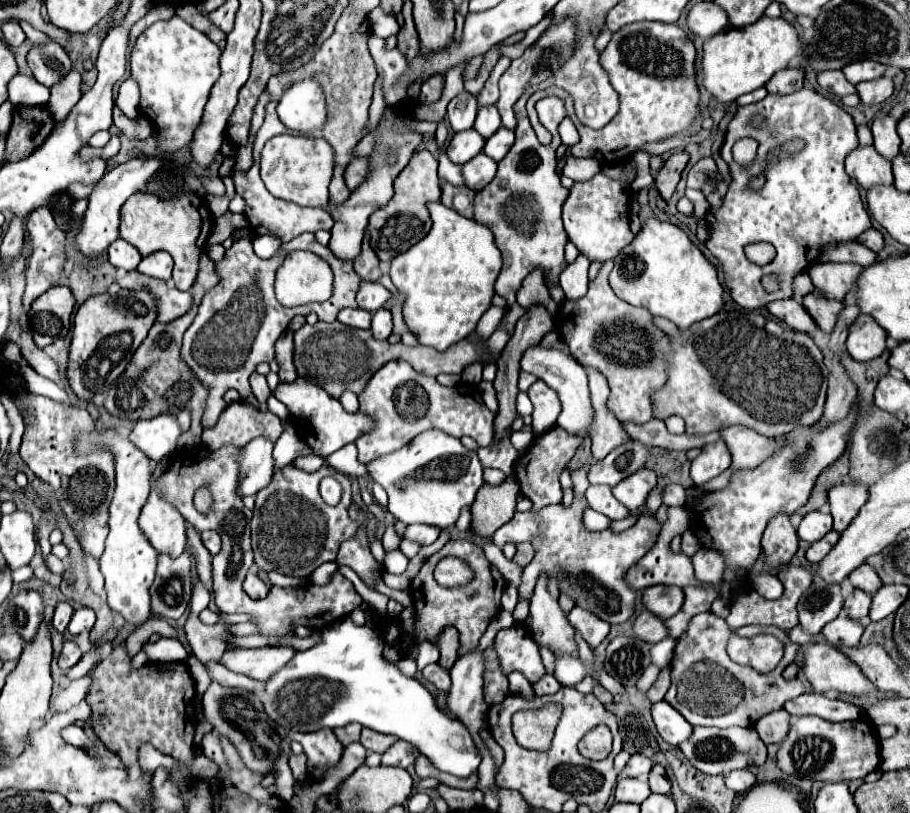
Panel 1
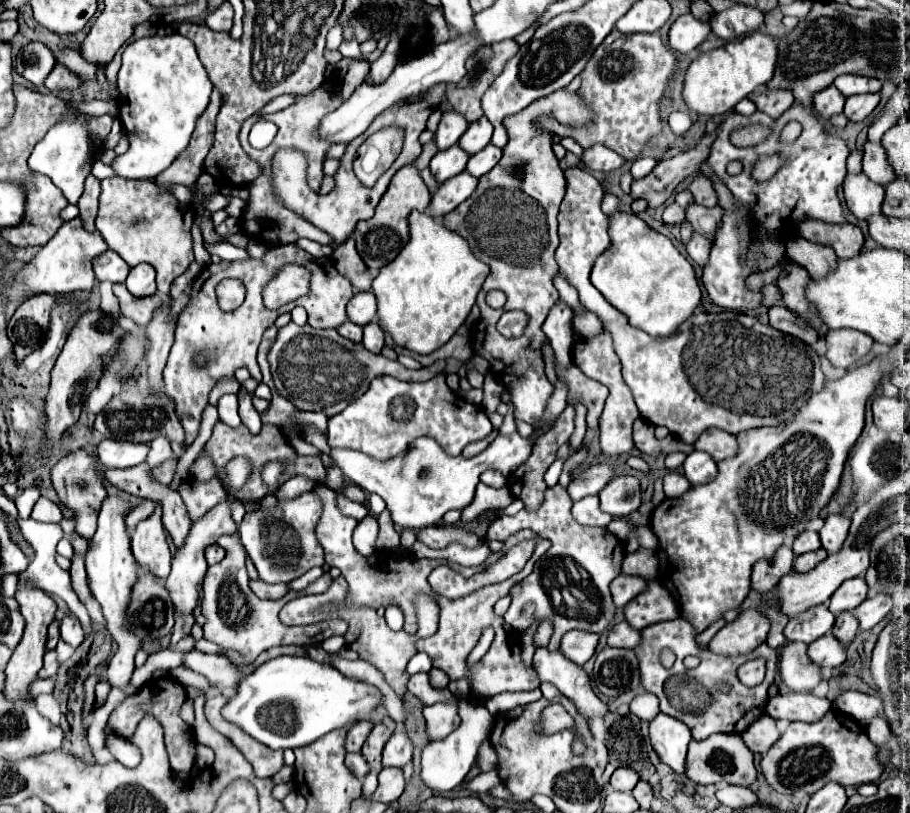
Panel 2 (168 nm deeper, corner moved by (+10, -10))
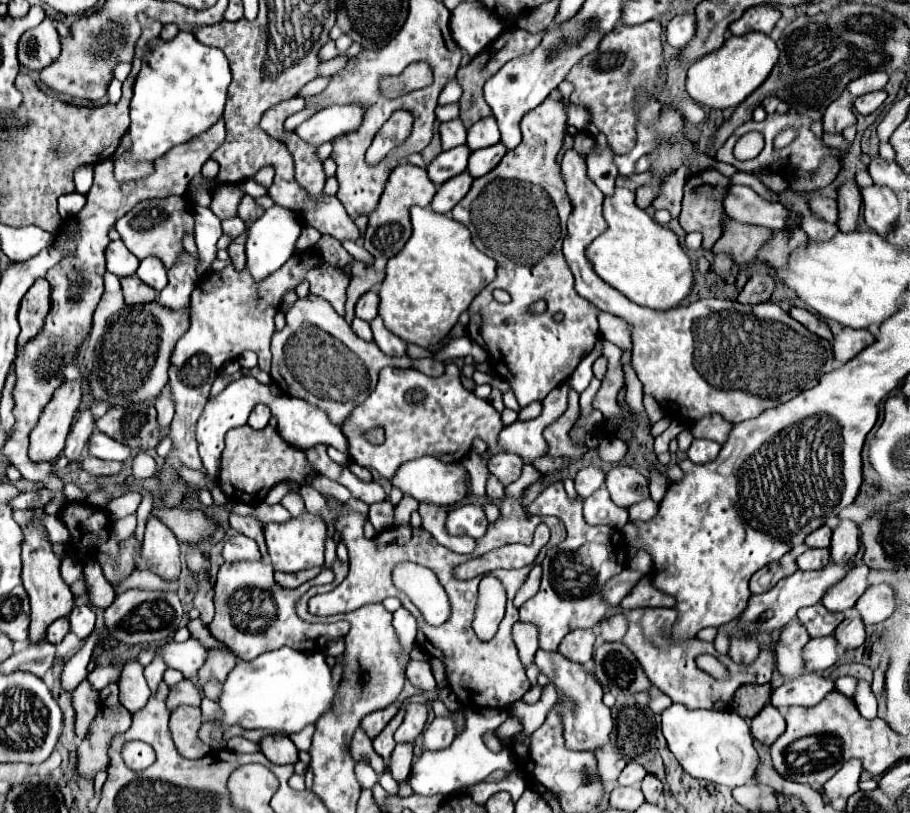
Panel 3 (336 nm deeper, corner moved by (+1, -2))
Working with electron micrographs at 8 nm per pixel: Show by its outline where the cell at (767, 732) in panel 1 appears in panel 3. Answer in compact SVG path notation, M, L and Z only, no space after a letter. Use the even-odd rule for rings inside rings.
M767 703L753 719L751 719L751 733L759 743L771 745L781 733L785 731L785 719L783 715Z

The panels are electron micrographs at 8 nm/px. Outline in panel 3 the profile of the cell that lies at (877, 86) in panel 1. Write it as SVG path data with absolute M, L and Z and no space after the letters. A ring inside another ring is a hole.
M875 91L875 93L865 93L855 99L855 109L861 115L871 115L875 109L881 107L881 103L887 99L885 91Z

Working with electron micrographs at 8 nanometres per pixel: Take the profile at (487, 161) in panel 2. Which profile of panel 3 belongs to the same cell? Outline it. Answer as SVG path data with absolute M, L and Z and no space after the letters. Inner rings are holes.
M503 143L485 147L485 149L477 149L477 151L473 151L471 157L469 157L467 173L471 173L471 175L477 179L477 177L489 173L489 171L501 161L503 155L505 155L505 145L503 145Z

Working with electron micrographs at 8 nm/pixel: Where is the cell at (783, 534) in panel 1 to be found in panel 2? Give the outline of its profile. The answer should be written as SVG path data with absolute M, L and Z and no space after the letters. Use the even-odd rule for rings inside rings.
M782 545L782 547L778 547L778 551L774 553L772 559L758 561L752 567L752 589L760 591L760 593L768 593L772 587L778 585L778 581L784 575L790 573L792 559L794 559L792 549Z

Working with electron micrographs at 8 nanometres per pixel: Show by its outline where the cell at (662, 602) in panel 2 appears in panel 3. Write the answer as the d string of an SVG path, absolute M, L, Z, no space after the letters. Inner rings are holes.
M645 575L639 585L635 585L635 591L623 599L621 607L623 609L635 609L635 607L673 607L675 599L671 595L665 595L657 591L651 583L651 579Z

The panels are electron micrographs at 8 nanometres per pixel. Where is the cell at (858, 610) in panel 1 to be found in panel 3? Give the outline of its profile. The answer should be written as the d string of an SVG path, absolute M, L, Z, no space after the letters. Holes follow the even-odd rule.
M845 619L833 635L843 649L857 649L865 641L865 625L861 619Z

